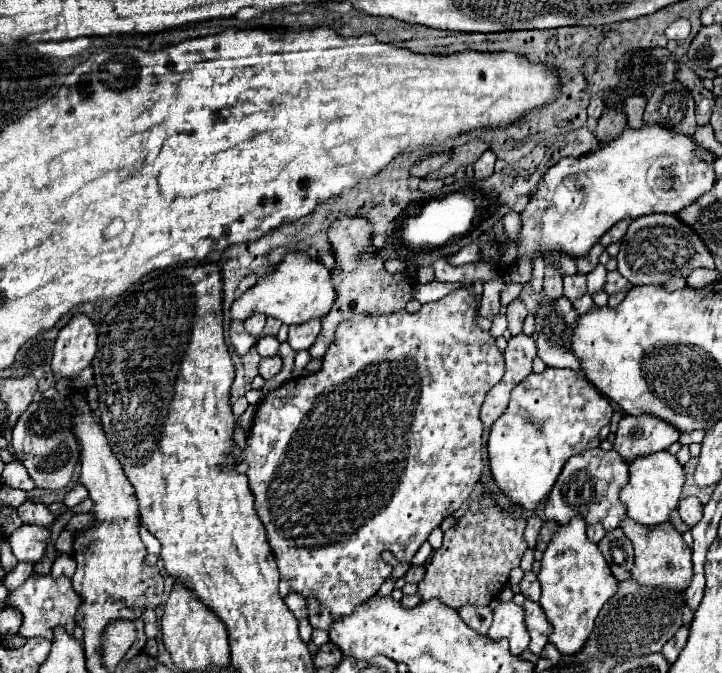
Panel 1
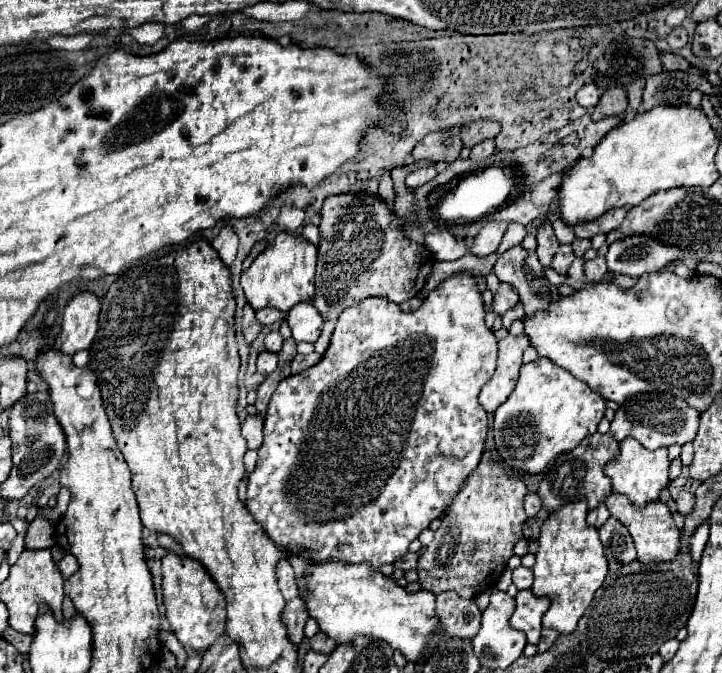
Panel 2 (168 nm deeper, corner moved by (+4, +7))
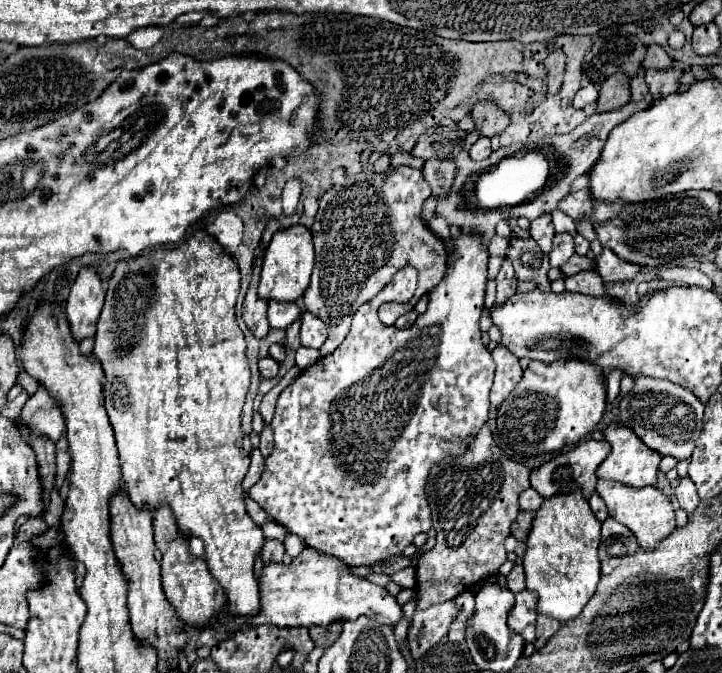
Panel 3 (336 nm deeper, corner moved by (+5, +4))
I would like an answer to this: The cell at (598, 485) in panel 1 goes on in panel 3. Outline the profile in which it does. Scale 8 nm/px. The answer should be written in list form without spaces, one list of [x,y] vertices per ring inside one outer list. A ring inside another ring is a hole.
[[[588,438],[584,442],[580,442],[578,446],[574,446],[572,450],[552,458],[550,462],[546,462],[544,466],[536,468],[532,474],[530,474],[530,484],[536,492],[540,492],[540,496],[544,498],[550,498],[550,496],[558,496],[558,494],[564,494],[564,492],[570,492],[570,482],[576,482],[584,494],[584,498],[588,500],[594,492],[596,492],[596,482],[598,482],[598,476],[596,476],[596,468],[604,462],[604,458],[610,454],[610,444],[606,440],[602,442],[596,442],[594,438]]]

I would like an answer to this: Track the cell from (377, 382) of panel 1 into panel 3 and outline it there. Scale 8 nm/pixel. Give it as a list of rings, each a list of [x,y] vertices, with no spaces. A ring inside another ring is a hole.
[[[460,234],[454,240],[454,256],[448,258],[448,268],[446,268],[446,276],[442,278],[442,282],[438,286],[434,286],[430,290],[430,302],[428,302],[428,310],[424,314],[420,314],[416,318],[416,322],[410,328],[396,328],[396,326],[386,326],[378,320],[378,308],[382,302],[390,302],[390,300],[408,300],[412,296],[412,292],[400,292],[402,286],[406,286],[406,282],[416,282],[416,270],[414,268],[404,268],[400,270],[392,282],[378,294],[374,296],[370,302],[362,304],[352,320],[352,328],[348,332],[348,336],[344,338],[344,342],[328,356],[320,358],[316,364],[312,364],[310,368],[302,370],[302,374],[282,390],[282,394],[278,396],[276,402],[276,412],[272,418],[272,430],[274,430],[274,448],[272,452],[266,456],[264,462],[264,472],[262,478],[248,490],[250,498],[254,502],[258,502],[268,516],[282,524],[288,532],[296,534],[298,538],[302,538],[302,542],[314,550],[318,550],[320,554],[330,554],[340,558],[342,562],[346,562],[348,566],[372,566],[378,562],[384,562],[390,556],[402,554],[402,550],[412,544],[412,538],[420,532],[428,532],[432,528],[432,518],[430,518],[430,506],[426,500],[426,480],[430,474],[432,464],[448,458],[448,456],[462,456],[468,448],[468,444],[474,440],[476,432],[486,424],[488,420],[488,392],[492,386],[492,378],[494,378],[494,360],[490,356],[490,350],[482,344],[480,340],[480,314],[484,310],[484,288],[486,288],[486,266],[488,266],[488,250],[484,248],[484,242],[476,236],[470,234]],[[332,470],[338,470],[344,474],[346,482],[344,486],[338,486]]]

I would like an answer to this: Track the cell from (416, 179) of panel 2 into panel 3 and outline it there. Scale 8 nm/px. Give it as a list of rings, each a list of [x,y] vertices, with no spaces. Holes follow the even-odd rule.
[[[400,166],[384,174],[360,172],[350,176],[342,184],[334,184],[320,198],[322,202],[312,226],[316,266],[302,300],[306,310],[328,326],[328,338],[320,348],[322,356],[328,356],[340,346],[350,330],[354,312],[374,298],[400,268],[412,266],[418,270],[418,290],[410,302],[400,304],[400,316],[410,312],[420,296],[444,278],[448,260],[444,242],[420,218],[422,202],[430,192],[420,170]]]

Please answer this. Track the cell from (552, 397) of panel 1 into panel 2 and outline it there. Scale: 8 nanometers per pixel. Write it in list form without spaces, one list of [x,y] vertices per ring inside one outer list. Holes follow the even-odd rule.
[[[539,357],[521,367],[515,391],[495,411],[495,443],[507,465],[525,473],[541,473],[557,455],[571,451],[597,431],[605,413],[605,399],[591,391],[585,381]]]

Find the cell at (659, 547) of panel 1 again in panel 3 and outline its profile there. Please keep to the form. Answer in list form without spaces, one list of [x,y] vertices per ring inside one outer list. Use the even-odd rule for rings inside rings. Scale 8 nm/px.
[[[598,480],[596,492],[606,502],[608,514],[634,532],[640,548],[654,548],[660,540],[668,538],[676,530],[674,508],[670,500],[654,486],[652,488],[626,488],[624,484],[616,484],[614,480]]]

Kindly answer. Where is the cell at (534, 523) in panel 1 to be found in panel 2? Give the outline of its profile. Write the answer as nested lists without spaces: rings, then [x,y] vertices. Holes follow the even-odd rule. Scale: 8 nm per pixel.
[[[527,493],[527,495],[525,495],[525,513],[527,513],[529,517],[537,515],[541,507],[543,507],[543,501],[539,499],[537,493]]]

